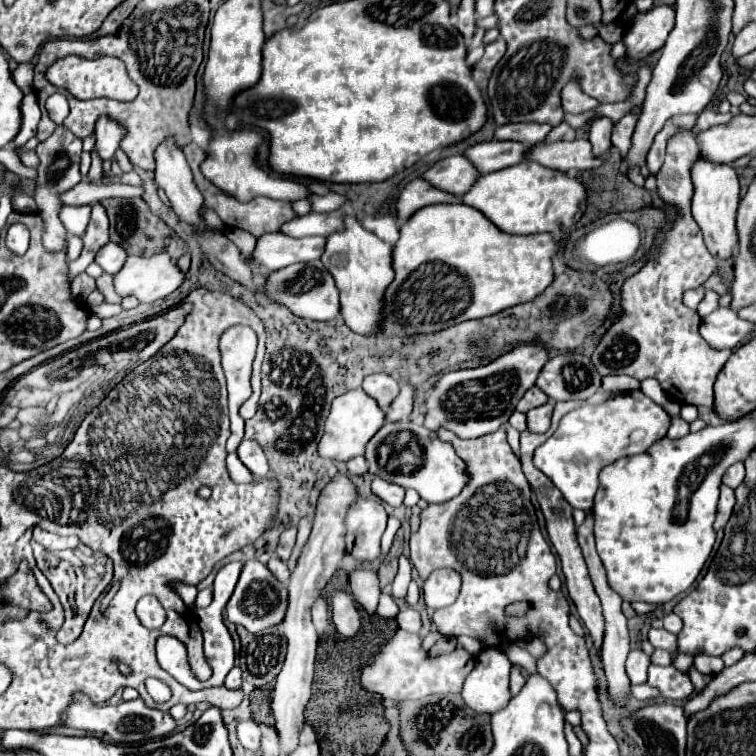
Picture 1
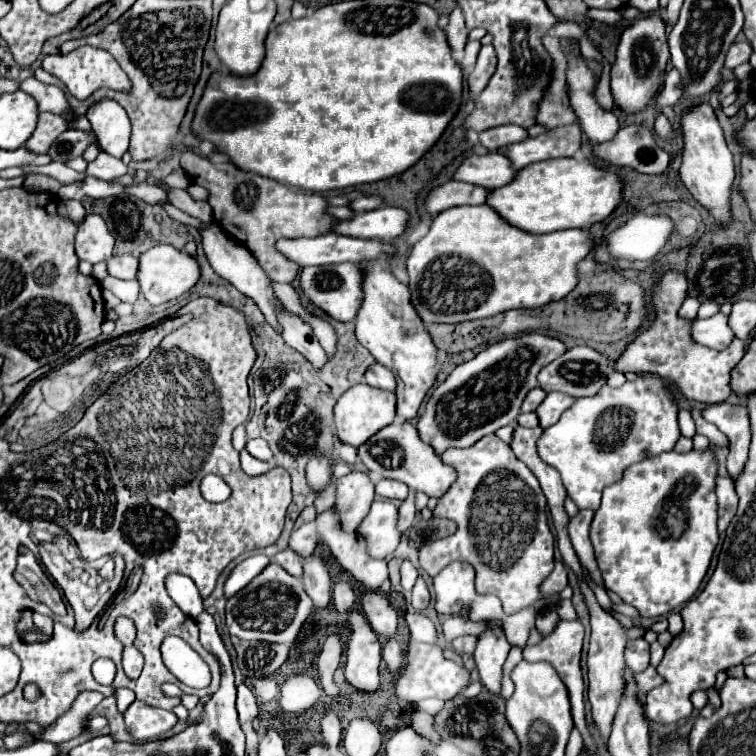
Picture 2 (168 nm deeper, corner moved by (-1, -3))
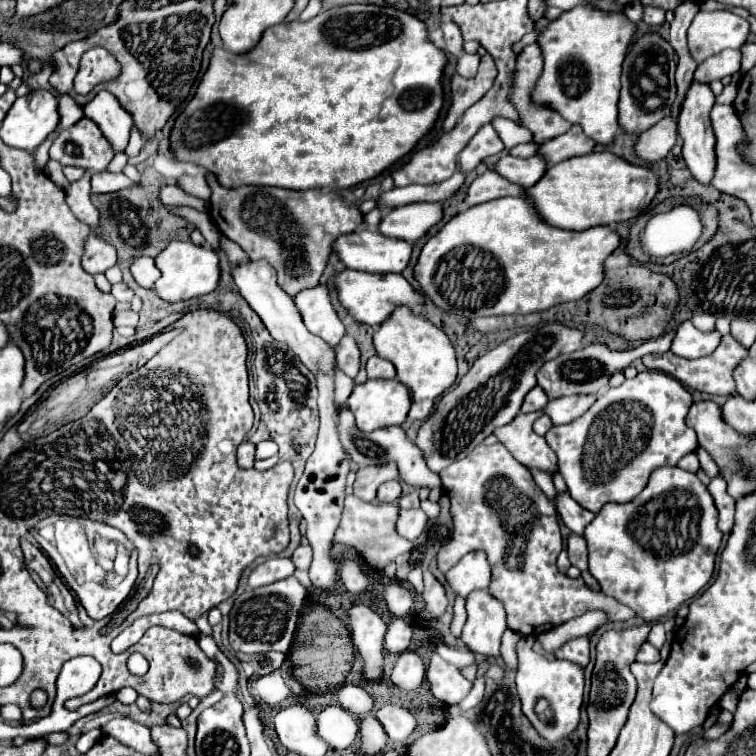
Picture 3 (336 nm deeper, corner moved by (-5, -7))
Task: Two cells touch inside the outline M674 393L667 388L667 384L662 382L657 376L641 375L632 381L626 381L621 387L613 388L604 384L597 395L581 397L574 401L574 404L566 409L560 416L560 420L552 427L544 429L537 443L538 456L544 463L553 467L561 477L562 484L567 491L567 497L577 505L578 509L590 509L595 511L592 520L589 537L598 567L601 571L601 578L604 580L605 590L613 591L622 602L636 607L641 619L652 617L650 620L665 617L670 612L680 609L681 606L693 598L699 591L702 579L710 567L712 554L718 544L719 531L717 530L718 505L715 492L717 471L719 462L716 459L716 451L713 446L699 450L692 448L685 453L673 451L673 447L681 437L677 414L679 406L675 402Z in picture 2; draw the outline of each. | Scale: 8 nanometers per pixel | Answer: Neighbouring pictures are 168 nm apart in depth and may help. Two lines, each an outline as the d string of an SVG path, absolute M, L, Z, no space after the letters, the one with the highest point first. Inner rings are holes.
M641 375L621 387L604 384L597 395L581 397L560 420L544 429L537 443L538 456L561 477L567 497L578 509L599 509L603 490L620 480L624 470L647 459L673 451L681 437L674 393L657 376Z
M708 446L704 450L692 448L685 453L667 451L661 455L647 457L647 459L632 464L632 466L624 470L620 480L616 481L616 483L611 483L611 485L607 485L603 490L599 509L595 511L589 531L596 561L601 571L601 578L604 580L605 590L613 591L622 599L622 602L636 607L642 620L645 620L645 617L652 617L650 620L658 619L661 616L665 617L670 612L680 609L681 606L697 594L700 584L703 581L702 579L704 579L706 571L710 567L712 554L719 540L719 531L717 530L718 505L715 492L719 462L717 462L716 451L714 450L713 446Z

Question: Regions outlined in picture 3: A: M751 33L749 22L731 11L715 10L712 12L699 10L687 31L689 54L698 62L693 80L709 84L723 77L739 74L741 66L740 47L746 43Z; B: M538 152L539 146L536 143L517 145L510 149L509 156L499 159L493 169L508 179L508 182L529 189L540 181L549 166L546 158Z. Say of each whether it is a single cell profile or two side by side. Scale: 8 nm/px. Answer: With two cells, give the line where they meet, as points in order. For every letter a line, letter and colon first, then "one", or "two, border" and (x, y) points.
A: two, border (738, 50), (735, 48), (725, 48), (698, 63)
B: two, border (537, 153), (529, 157), (509, 156)

